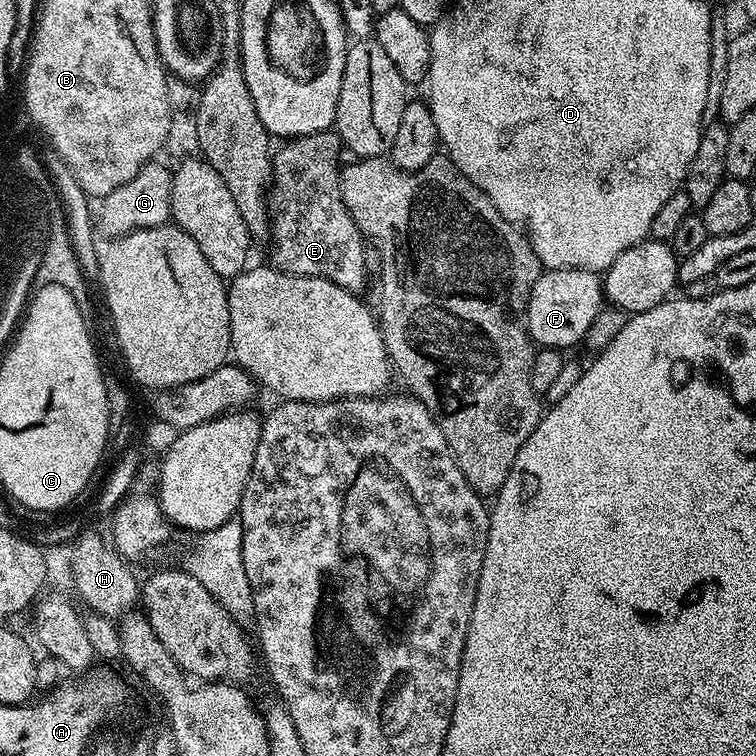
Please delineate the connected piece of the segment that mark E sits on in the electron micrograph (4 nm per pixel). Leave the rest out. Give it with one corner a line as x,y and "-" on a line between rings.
335,131
315,132
309,136
289,139
281,148
275,149
272,158
272,187
270,189
270,241
272,240
271,263
281,272
295,276
326,278
346,290
363,293
368,280
368,260
364,257
365,237
352,221
340,196
340,170
342,141

